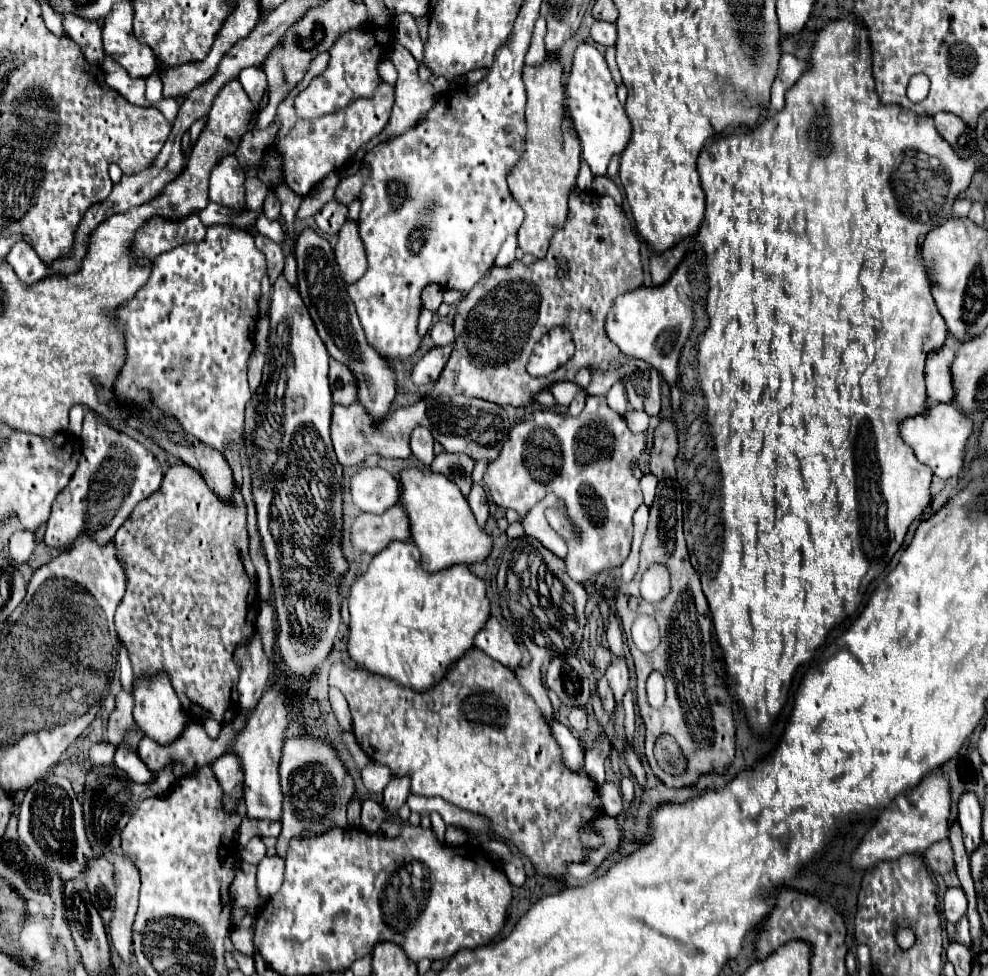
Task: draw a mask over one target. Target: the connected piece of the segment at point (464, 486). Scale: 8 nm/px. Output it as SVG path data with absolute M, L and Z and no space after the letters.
M439 453L431 463L431 471L451 479L463 493L471 491L471 469L473 459L461 453Z

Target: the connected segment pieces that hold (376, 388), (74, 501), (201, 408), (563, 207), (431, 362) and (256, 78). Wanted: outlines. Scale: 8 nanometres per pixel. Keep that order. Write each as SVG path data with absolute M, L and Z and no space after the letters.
M305 229L299 235L299 241L295 245L295 259L297 259L297 275L299 275L297 287L303 297L303 303L309 309L309 315L315 323L319 337L323 339L329 355L345 363L351 369L351 373L355 373L355 379L359 381L359 389L357 389L359 405L363 405L363 409L371 415L375 425L379 425L387 415L391 401L395 399L397 379L389 361L383 355L375 353L375 349L365 339L363 327L355 313L355 305L345 291L343 279L339 277L339 267L335 263L331 245L315 231Z
M85 409L81 431L81 459L63 491L51 507L51 517L45 529L45 543L49 547L67 549L79 533L91 533L101 545L111 541L123 521L131 515L135 505L159 489L163 469L157 457L135 441L125 427L111 427L107 421Z
M213 225L207 229L207 235L199 243L183 243L163 255L159 255L153 261L153 273L151 281L125 305L119 309L117 325L125 333L127 341L127 361L123 369L119 371L119 379L115 383L115 395L119 401L133 401L133 403L145 403L145 401L155 401L167 415L173 415L179 425L183 425L189 433L199 437L203 443L213 445L215 449L223 451L227 445L243 445L243 419L245 419L245 405L251 399L251 389L247 383L247 361L249 355L255 347L253 333L255 333L255 319L259 319L259 309L257 309L257 299L261 295L261 277L267 271L265 255L255 247L253 243L253 233L251 231L241 231L241 229L227 229L225 225Z
M559 53L547 55L545 63L537 67L523 67L523 83L527 89L525 121L527 121L527 143L521 159L507 173L507 181L515 201L523 207L525 219L519 227L519 247L523 253L531 253L543 259L549 249L549 241L559 225L567 221L567 191L577 181L581 163L581 145L571 129L569 113L565 105L565 83Z
M451 343L441 345L441 347L433 347L429 353L425 353L413 369L413 375L411 375L413 383L415 385L435 383L443 371L443 367L445 367L449 355L451 355Z
M247 67L239 73L239 83L251 97L251 103L255 105L257 111L261 111L267 105L267 79L263 77L261 69Z

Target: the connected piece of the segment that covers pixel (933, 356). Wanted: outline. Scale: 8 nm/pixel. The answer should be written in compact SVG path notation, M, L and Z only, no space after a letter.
M943 347L939 351L929 353L925 365L925 383L927 395L931 403L951 403L955 397L953 377L951 377L951 363L955 351L951 347Z

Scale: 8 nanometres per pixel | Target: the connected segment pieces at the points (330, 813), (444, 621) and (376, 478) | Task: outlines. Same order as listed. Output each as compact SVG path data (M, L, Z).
M311 735L289 737L285 741L283 757L279 763L279 779L283 791L283 829L277 837L277 855L281 859L285 859L289 841L293 837L319 835L335 825L345 829L349 827L345 811L355 793L355 783L333 745L327 745Z
M399 541L379 551L369 569L355 579L351 587L351 627L349 655L361 669L401 681L413 689L429 689L439 683L453 663L473 647L475 635L487 625L491 603L483 579L473 575L467 565L453 565L439 573L429 573L421 567L419 549L413 541Z
M361 469L353 475L351 493L361 511L383 513L389 507L399 505L401 485L387 469Z

